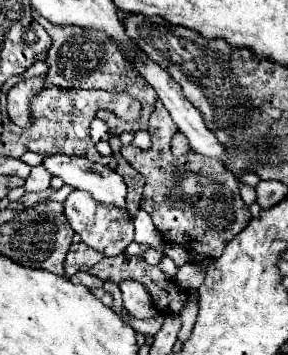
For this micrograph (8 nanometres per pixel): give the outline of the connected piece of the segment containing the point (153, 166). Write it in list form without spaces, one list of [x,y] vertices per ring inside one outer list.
[[[161,101],[155,103],[151,113],[149,133],[153,143],[149,151],[131,145],[131,165],[145,177],[141,209],[151,215],[165,241],[179,243],[187,251],[205,253],[213,259],[221,257],[225,245],[243,231],[253,217],[249,207],[241,201],[235,175],[217,159],[205,159],[193,153],[187,153],[185,157],[173,155],[171,137],[177,133],[177,127]]]

